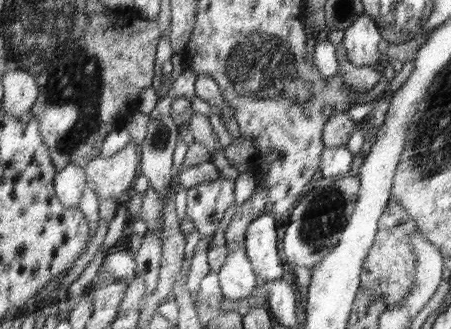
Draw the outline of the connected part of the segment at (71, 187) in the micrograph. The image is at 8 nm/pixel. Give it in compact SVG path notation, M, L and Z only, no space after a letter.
M68 164L55 174L55 195L66 207L78 207L86 181L84 168Z

